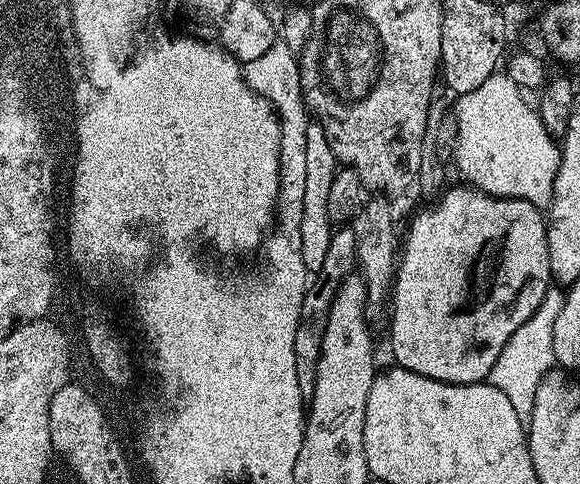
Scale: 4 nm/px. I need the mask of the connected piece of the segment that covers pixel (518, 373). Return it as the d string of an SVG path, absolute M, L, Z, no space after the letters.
M549 289L543 302L535 310L535 315L525 320L525 324L521 324L521 328L517 328L513 336L509 336L491 369L491 386L497 388L497 392L504 396L509 396L509 404L513 404L517 411L517 420L525 424L530 423L533 416L533 396L537 396L537 384L556 365L553 352L553 324L557 324L557 316L561 313L564 297L562 289Z

